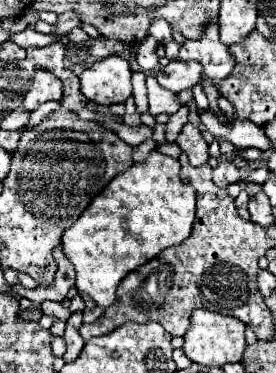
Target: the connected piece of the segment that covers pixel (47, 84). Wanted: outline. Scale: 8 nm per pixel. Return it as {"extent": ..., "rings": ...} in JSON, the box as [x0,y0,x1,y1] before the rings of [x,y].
{"extent":[22,68,64,112],"rings":[[[38,68],[34,74],[32,88],[26,92],[22,106],[32,112],[48,100],[60,100],[62,92],[64,92],[64,86],[60,84],[60,80],[56,80],[56,76],[52,76],[52,72],[48,72],[46,68]]]}

